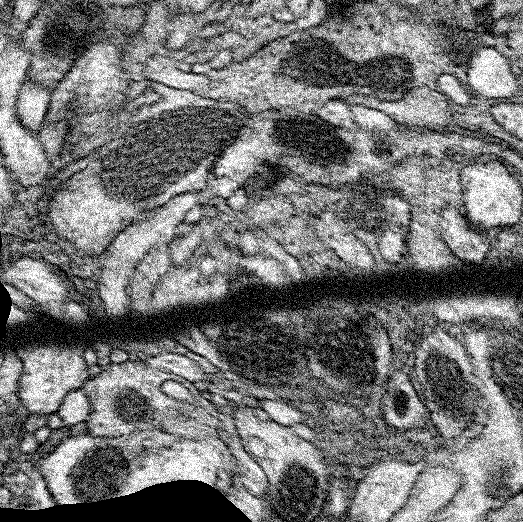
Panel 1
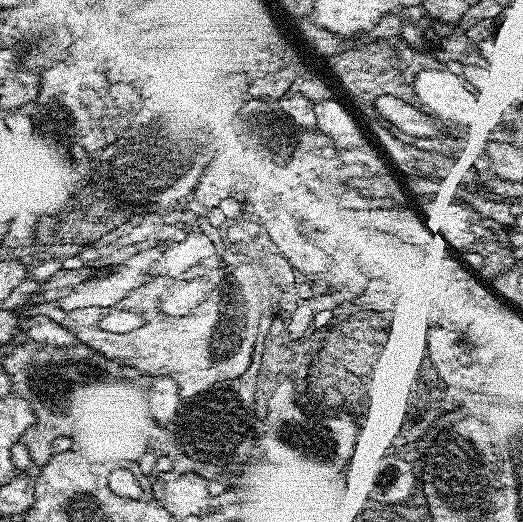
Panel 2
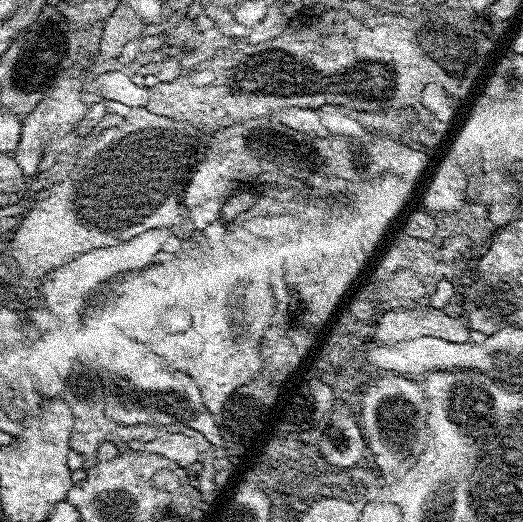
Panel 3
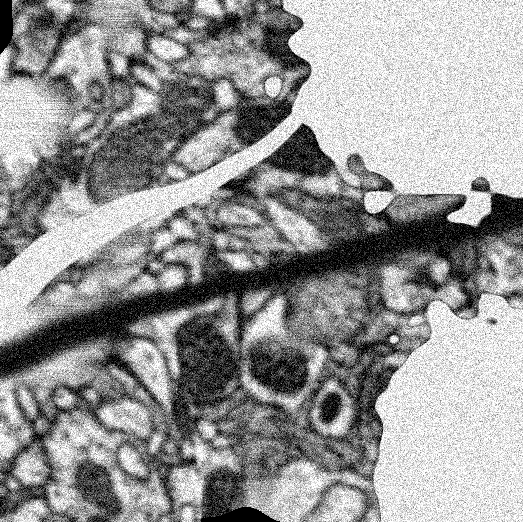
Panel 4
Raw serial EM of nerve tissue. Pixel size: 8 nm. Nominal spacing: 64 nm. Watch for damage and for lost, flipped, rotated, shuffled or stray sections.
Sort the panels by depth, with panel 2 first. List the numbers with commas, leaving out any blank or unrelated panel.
2, 4, 1, 3

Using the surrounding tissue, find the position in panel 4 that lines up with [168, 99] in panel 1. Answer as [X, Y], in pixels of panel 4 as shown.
[140, 100]

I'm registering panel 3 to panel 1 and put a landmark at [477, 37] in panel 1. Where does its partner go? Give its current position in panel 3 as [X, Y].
[475, 43]

